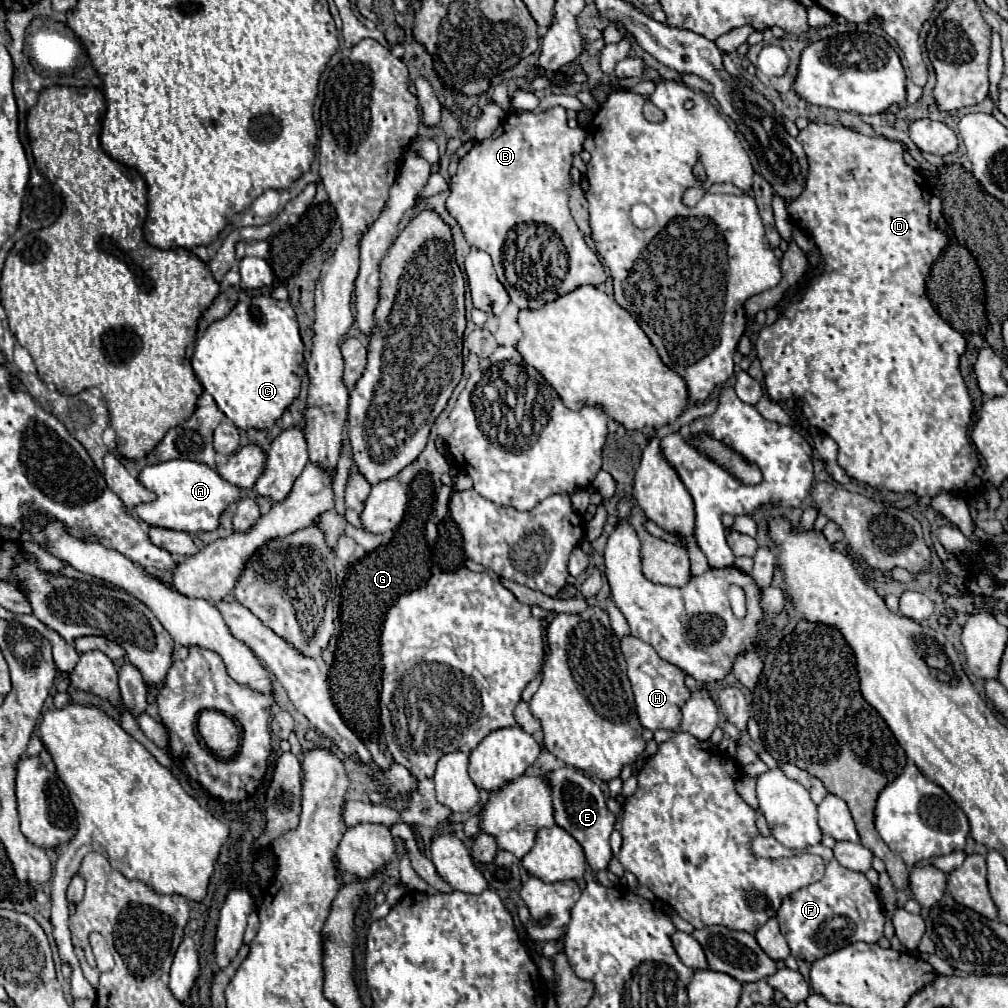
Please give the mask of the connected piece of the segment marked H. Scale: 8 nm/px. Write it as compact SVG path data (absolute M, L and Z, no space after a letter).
M624 636L620 640L620 648L622 648L622 654L628 664L628 678L632 682L636 712L638 712L642 726L652 732L660 730L660 728L678 730L680 720L682 720L680 708L690 698L690 690L684 684L684 672L678 666L662 660L650 644L646 644L634 636Z

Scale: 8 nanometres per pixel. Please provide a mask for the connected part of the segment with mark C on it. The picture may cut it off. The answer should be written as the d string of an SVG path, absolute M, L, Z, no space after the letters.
M256 296L248 302L240 300L226 318L208 326L196 340L192 368L204 390L240 430L270 430L300 394L302 352L304 344L290 302Z

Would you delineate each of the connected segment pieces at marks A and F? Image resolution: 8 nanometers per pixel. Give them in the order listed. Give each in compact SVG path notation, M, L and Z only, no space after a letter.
M168 460L162 464L146 466L140 474L140 482L156 494L156 500L136 506L138 516L148 526L162 526L188 534L216 530L222 512L228 508L228 504L238 502L242 492L242 488L224 480L214 468L194 460Z
M822 844L812 846L810 852L818 854L826 864L822 880L798 890L796 894L790 894L776 914L792 956L812 964L814 960L820 960L826 954L832 954L858 940L878 942L884 930L884 914L876 888L870 884L870 880L862 872L840 866L832 850Z

